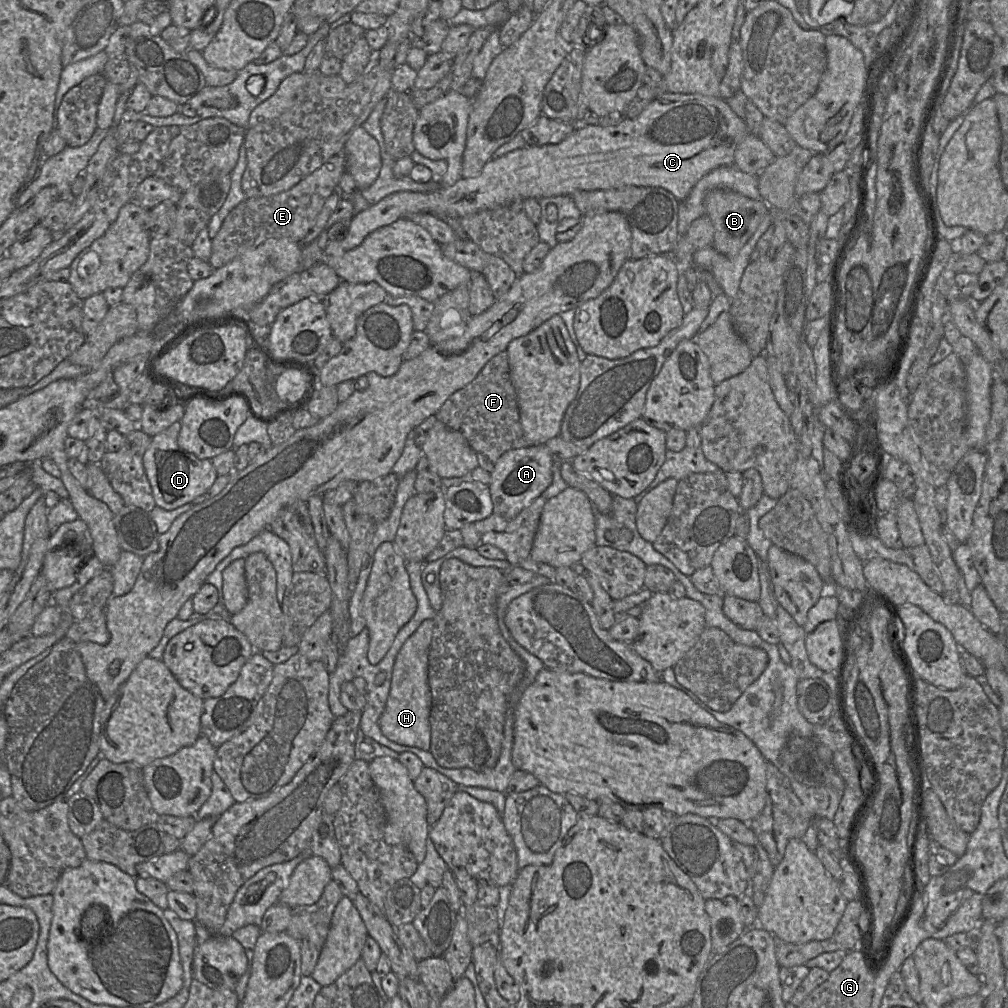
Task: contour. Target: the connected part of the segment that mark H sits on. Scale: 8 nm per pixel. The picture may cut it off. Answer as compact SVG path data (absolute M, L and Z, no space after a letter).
M425 620L398 652L386 706L378 721L382 734L388 740L424 751L429 751L431 743L429 716L432 698L428 684L428 654L433 627L434 620Z

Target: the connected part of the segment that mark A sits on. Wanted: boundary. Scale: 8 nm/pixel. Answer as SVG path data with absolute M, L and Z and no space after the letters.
M545 444L531 445L505 452L495 462L488 485L493 511L487 518L463 526L460 531L464 547L477 549L481 545L481 539L485 533L505 527L539 497L552 482L554 464L554 458Z

